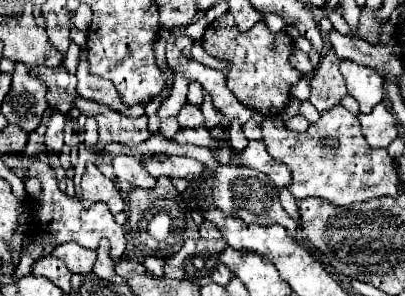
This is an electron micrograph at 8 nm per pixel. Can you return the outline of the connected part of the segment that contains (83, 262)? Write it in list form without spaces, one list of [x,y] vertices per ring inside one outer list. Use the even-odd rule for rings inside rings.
[[[60,243],[52,251],[52,255],[58,257],[58,259],[62,259],[72,273],[80,273],[80,275],[90,273],[92,265],[96,261],[96,251],[78,247],[78,243]]]

